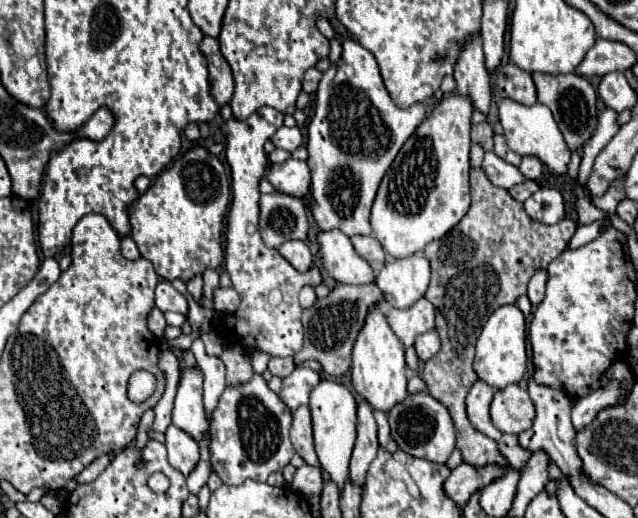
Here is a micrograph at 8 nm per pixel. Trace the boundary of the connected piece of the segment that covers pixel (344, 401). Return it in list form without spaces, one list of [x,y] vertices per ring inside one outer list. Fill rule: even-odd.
[[[321,381],[311,391],[311,415],[313,415],[313,435],[315,435],[315,451],[321,467],[331,475],[331,481],[343,489],[349,477],[349,459],[355,445],[355,425],[357,425],[357,403],[351,391],[335,381]]]

